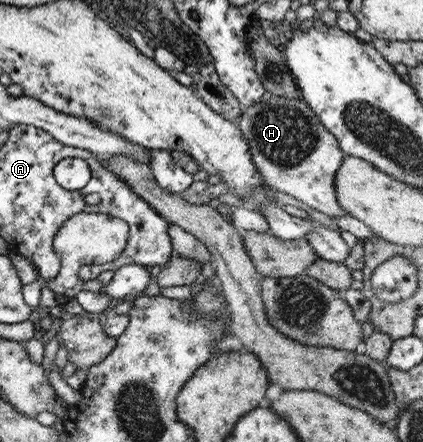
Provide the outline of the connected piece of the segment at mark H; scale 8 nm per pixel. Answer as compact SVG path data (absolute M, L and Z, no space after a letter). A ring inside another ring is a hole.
M277 96L271 97L267 102L257 101L251 106L241 107L242 114L236 124L238 130L247 140L247 147L251 153L251 161L257 167L257 173L271 189L292 196L295 200L307 204L309 208L323 212L325 216L347 216L347 211L337 203L335 197L335 172L343 160L338 142L315 117L305 101L291 101Z

